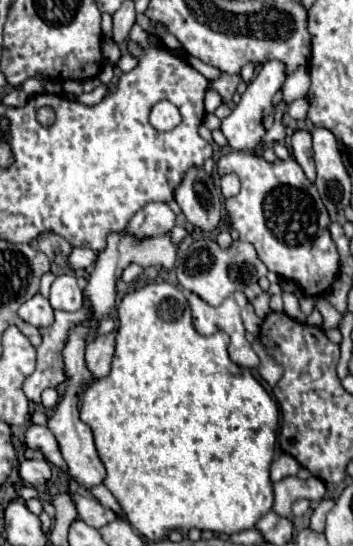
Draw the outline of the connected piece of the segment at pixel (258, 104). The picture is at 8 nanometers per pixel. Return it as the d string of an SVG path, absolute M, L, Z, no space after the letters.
M278 60L266 62L264 66L260 66L258 74L254 80L248 82L246 92L242 94L240 102L232 108L230 116L226 116L222 120L222 132L230 144L230 148L234 150L254 150L260 144L260 138L264 136L264 126L262 126L262 118L272 114L272 96L282 88L286 76L284 76L284 64Z

